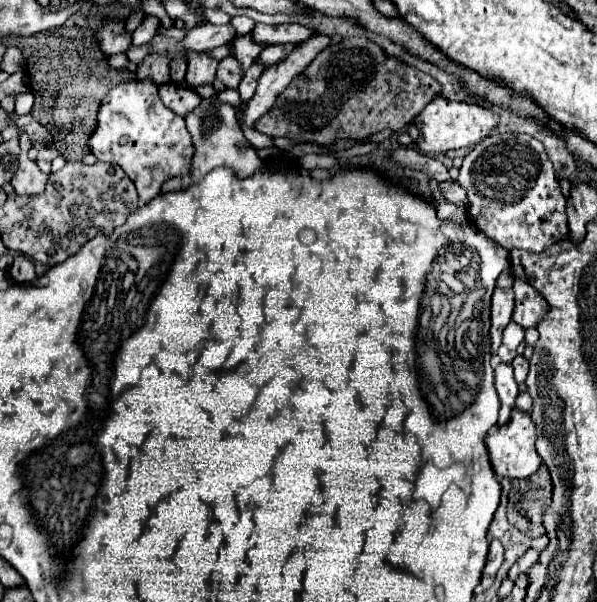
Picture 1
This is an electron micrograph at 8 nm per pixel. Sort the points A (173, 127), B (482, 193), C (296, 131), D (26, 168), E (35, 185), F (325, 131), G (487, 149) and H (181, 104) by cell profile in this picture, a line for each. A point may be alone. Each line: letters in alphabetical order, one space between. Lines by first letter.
A
B G
C F
D E
H

